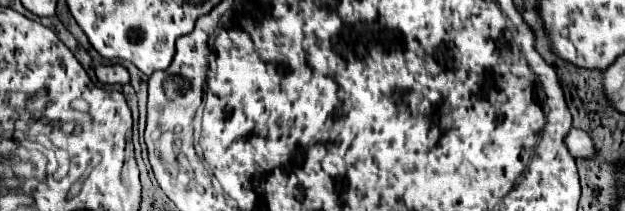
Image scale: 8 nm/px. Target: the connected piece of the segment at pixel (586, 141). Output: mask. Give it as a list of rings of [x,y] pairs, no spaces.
[[[570,129],[566,139],[564,139],[568,151],[574,155],[574,157],[590,157],[594,153],[594,145],[592,145],[592,139],[588,133],[584,133],[582,129]]]

